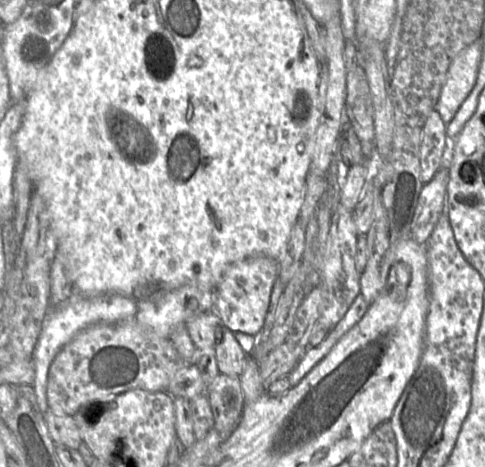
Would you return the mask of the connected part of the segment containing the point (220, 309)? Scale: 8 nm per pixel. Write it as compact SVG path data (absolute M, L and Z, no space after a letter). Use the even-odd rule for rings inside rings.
M269 257L249 258L235 262L227 268L214 294L214 310L227 329L249 335L257 335L261 332L279 271L279 263Z

